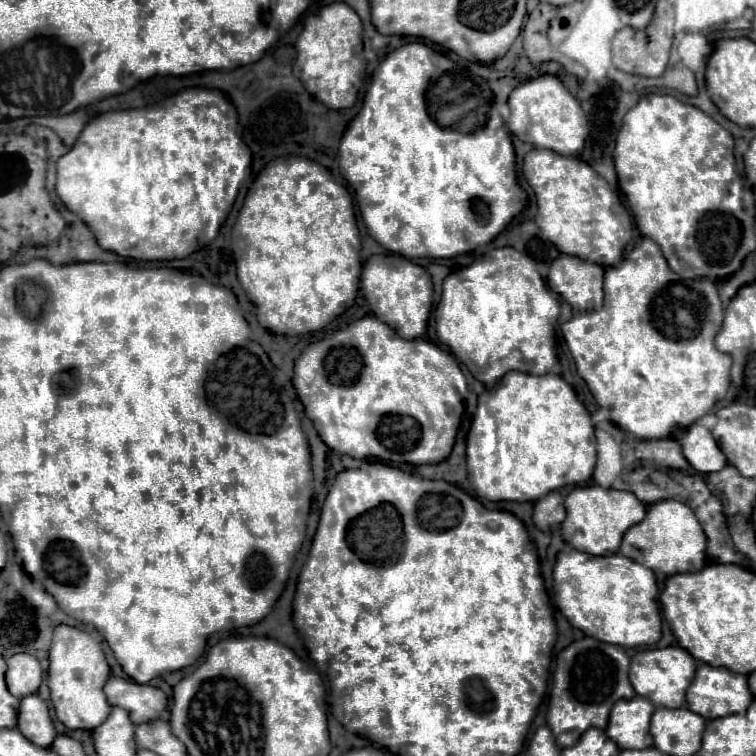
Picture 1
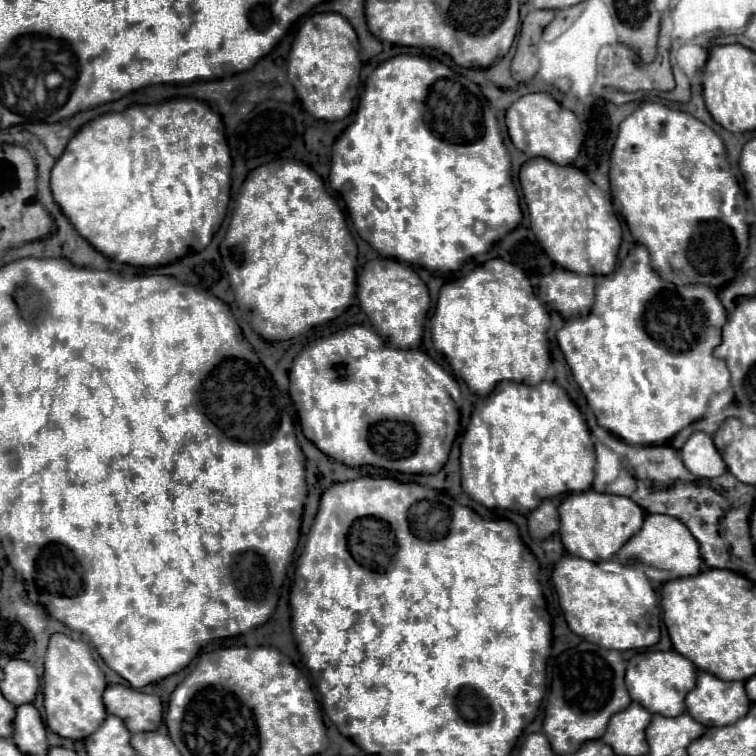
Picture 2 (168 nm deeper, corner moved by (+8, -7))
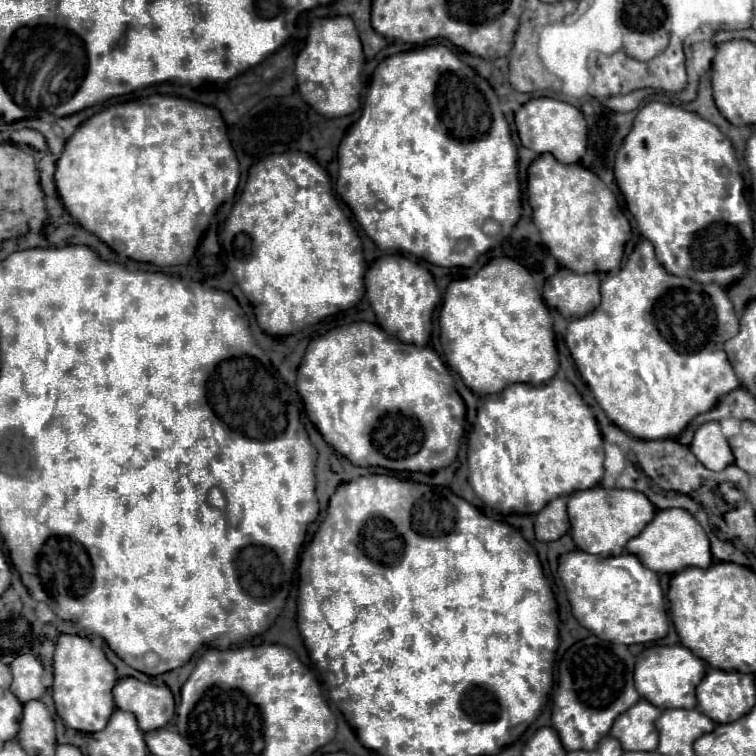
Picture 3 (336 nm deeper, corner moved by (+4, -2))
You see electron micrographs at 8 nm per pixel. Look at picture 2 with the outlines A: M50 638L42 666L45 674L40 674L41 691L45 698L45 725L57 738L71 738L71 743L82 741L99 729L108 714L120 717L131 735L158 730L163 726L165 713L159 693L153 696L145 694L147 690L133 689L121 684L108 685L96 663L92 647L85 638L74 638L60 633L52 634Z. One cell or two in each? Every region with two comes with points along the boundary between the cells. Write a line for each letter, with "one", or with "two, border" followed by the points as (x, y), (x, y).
A: two, border (108, 685), (101, 694), (101, 701), (108, 713)

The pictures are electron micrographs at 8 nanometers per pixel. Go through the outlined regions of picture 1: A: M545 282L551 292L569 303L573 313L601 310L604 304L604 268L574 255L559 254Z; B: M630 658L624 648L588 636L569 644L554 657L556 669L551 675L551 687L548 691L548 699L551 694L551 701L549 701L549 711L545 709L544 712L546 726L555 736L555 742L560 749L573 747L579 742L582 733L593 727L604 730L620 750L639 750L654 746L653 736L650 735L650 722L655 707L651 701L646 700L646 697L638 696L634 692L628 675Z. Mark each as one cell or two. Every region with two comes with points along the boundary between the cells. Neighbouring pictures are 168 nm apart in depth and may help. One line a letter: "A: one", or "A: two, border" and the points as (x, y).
A: one
B: two, border (637, 695), (629, 699), (620, 699), (610, 709), (608, 723), (604, 730)

